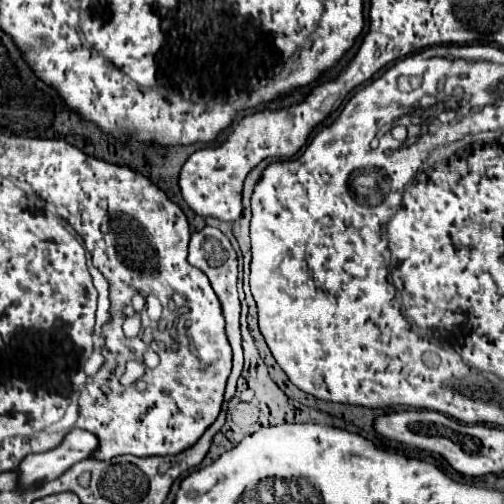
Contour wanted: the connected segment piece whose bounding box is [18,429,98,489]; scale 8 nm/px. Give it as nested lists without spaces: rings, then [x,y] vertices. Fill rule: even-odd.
[[[72,429],[58,447],[24,457],[24,461],[18,467],[20,485],[24,489],[32,489],[36,485],[42,485],[44,481],[52,481],[74,463],[90,457],[96,449],[98,449],[96,435],[84,429]]]

